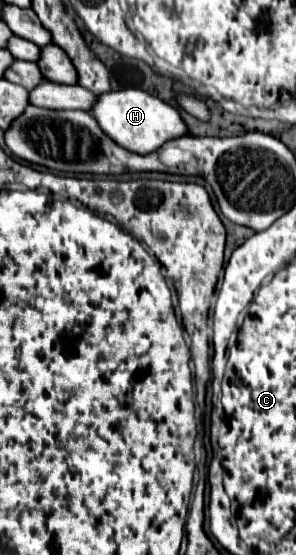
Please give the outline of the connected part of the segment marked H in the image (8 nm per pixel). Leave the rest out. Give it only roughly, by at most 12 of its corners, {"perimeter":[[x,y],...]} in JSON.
{"perimeter":[[143,89],[99,93],[89,113],[127,151],[187,133],[179,111]]}

